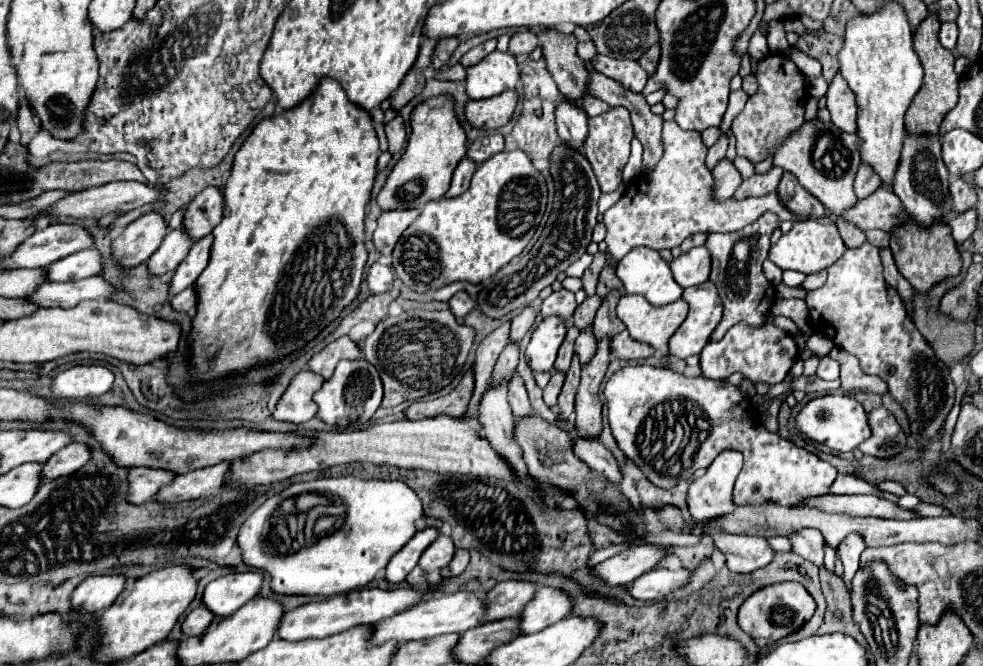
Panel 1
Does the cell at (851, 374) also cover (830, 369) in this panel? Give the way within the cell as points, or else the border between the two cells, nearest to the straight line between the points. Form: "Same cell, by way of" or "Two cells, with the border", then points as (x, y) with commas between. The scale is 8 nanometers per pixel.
Two cells, with the border (829, 355), (834, 360), (837, 360), (840, 363), (841, 372), (839, 379)

